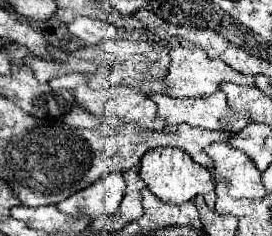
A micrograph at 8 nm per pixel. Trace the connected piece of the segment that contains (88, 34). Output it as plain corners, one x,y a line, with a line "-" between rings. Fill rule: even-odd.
78,17
68,25
68,31
72,35
76,35
78,39
82,39
88,45
100,45
108,39
114,39
120,29
116,25
104,23
100,19
88,19
88,17

